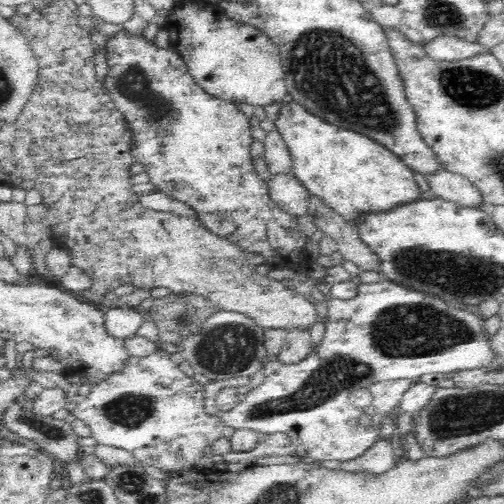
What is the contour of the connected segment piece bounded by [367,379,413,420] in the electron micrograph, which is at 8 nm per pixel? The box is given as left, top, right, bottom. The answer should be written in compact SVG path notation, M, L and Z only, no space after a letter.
M404 379L370 385L367 391L372 397L371 405L374 408L374 417L382 420L386 416L393 416L400 397L411 384L413 384L412 381Z

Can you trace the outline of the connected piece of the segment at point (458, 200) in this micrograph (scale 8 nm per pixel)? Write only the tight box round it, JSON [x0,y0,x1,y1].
[427,169,487,210]

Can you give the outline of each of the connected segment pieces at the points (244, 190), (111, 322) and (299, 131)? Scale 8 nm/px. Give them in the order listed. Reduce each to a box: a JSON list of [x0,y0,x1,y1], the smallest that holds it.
[[103,30,316,275],[105,308,145,344],[275,102,422,228]]

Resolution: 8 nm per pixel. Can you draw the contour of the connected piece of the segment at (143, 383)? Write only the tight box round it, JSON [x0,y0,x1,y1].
[71,349,224,473]

